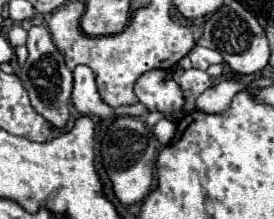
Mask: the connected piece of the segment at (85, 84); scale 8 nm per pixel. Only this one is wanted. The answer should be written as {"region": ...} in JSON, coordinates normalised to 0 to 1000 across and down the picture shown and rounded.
{"region":[[[281,297],[266,315],[266,352],[274,352],[274,397],[266,397],[266,470],[281,489],[281,507],[296,525],[361,525],[361,534],[405,534],[405,525],[522,525],[536,498],[515,470],[471,479],[471,489],[442,489],[442,498],[405,498],[398,479],[383,479],[354,425],[354,388],[347,388],[347,342],[325,306],[310,297]]]}

